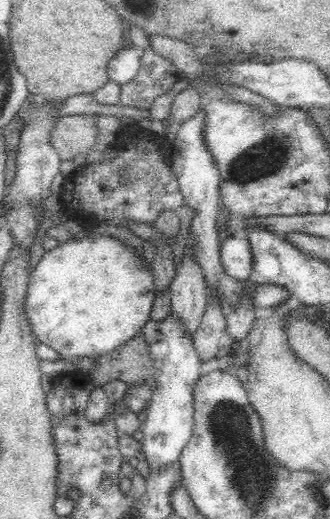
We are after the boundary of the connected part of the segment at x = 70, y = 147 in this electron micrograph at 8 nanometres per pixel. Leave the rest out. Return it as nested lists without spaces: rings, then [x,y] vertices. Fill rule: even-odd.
[[[79,114],[64,115],[54,122],[48,142],[56,149],[60,160],[66,163],[78,154],[86,154],[96,144],[97,120],[98,115]]]

